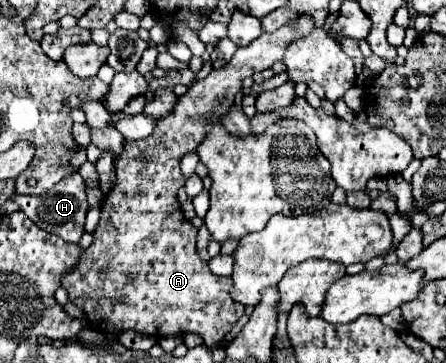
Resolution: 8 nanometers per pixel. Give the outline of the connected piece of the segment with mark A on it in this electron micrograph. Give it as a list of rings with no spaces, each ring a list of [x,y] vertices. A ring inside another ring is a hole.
[[[299,17],[275,33],[261,33],[261,37],[257,37],[249,47],[237,49],[233,59],[225,67],[211,69],[205,79],[195,81],[185,95],[177,97],[173,111],[157,121],[153,133],[147,139],[141,139],[137,143],[123,143],[121,153],[113,159],[117,183],[103,197],[101,219],[93,233],[93,243],[81,253],[77,267],[73,267],[73,271],[67,271],[61,277],[61,287],[67,289],[69,301],[85,313],[85,319],[91,329],[101,331],[105,335],[121,335],[123,331],[135,331],[151,337],[181,337],[187,333],[197,333],[207,345],[213,347],[241,319],[245,307],[229,299],[233,277],[219,277],[207,267],[195,247],[197,229],[181,213],[177,191],[183,187],[185,177],[179,169],[179,159],[183,157],[183,153],[195,151],[197,143],[203,137],[203,131],[207,131],[209,121],[221,121],[221,115],[229,111],[235,95],[241,91],[241,81],[253,75],[255,71],[269,69],[275,61],[281,61],[287,45],[307,35],[311,27],[313,21],[309,17]]]

